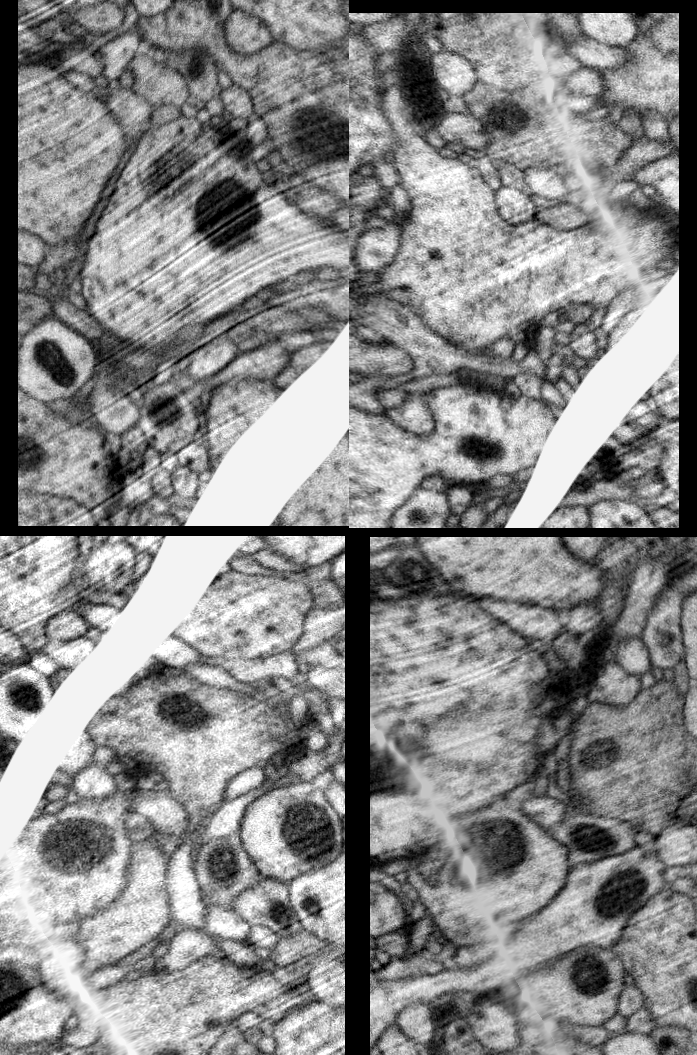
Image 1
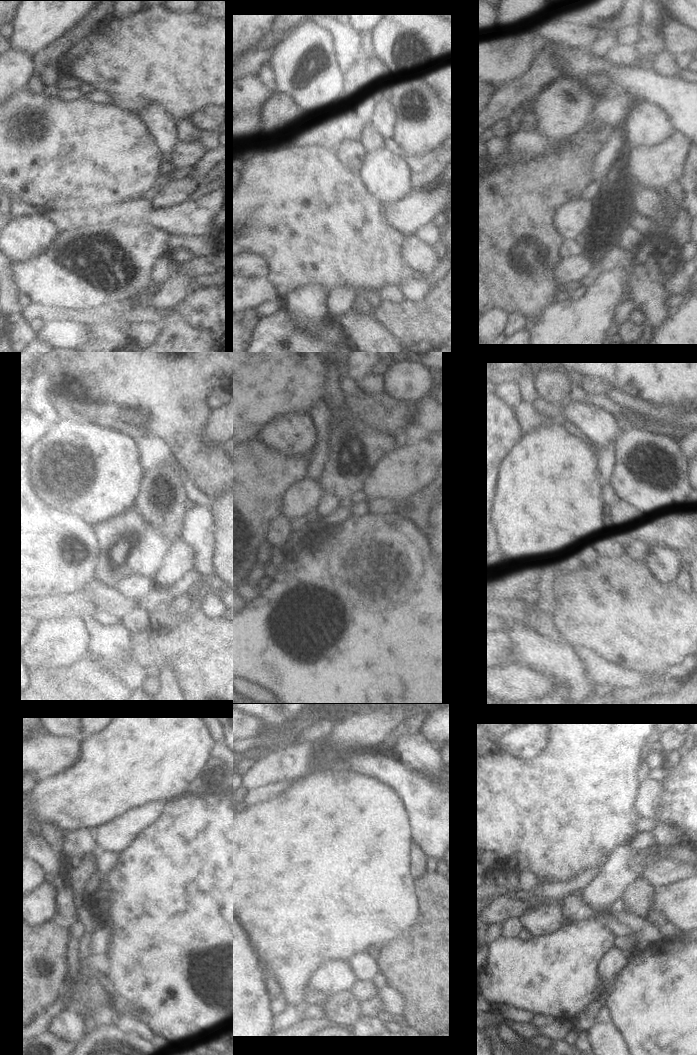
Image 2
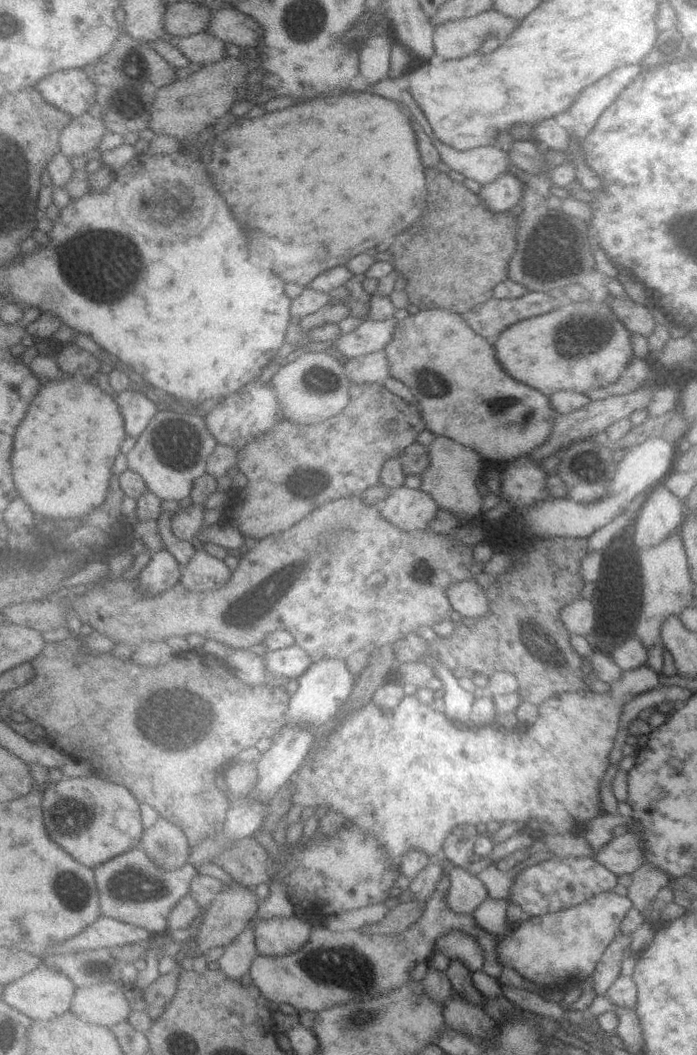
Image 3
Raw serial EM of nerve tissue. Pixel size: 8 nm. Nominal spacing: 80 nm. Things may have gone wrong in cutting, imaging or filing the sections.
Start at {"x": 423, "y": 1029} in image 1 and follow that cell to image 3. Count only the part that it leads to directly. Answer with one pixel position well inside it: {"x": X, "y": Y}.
{"x": 659, "y": 515}

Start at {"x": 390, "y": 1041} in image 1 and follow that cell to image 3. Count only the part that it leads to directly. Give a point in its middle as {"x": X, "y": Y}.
{"x": 667, "y": 588}

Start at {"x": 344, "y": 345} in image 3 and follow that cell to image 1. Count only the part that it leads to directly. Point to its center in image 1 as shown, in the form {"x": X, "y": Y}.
{"x": 680, "y": 847}

